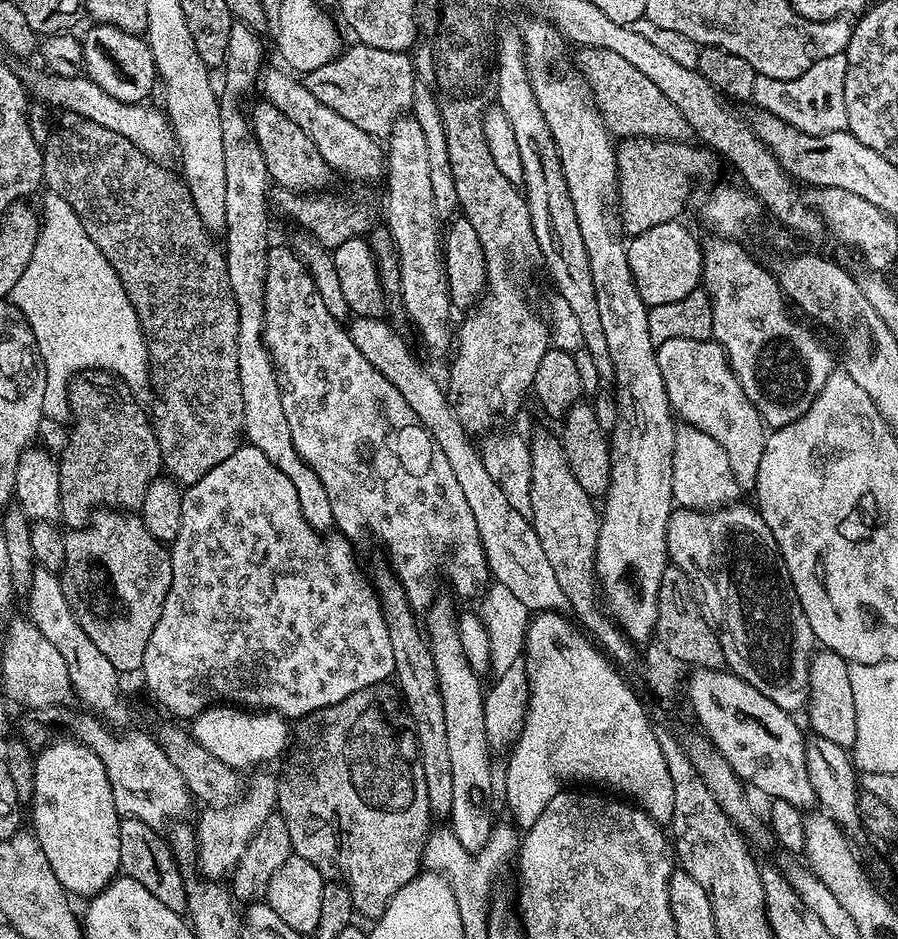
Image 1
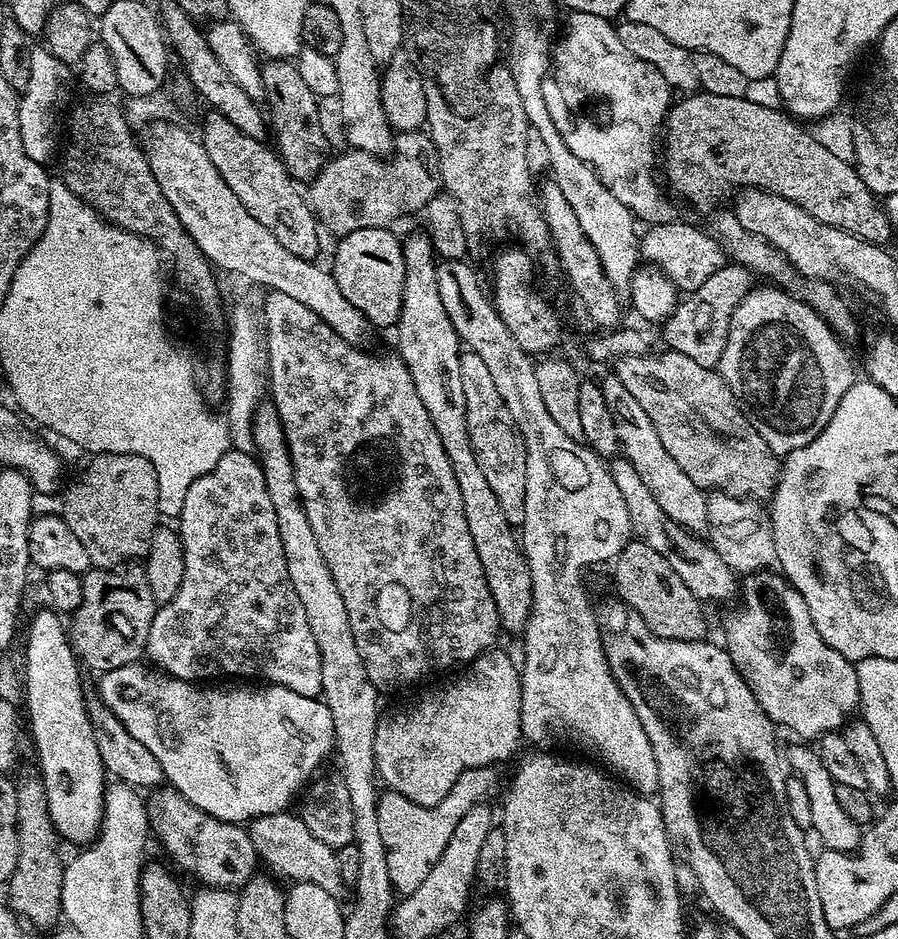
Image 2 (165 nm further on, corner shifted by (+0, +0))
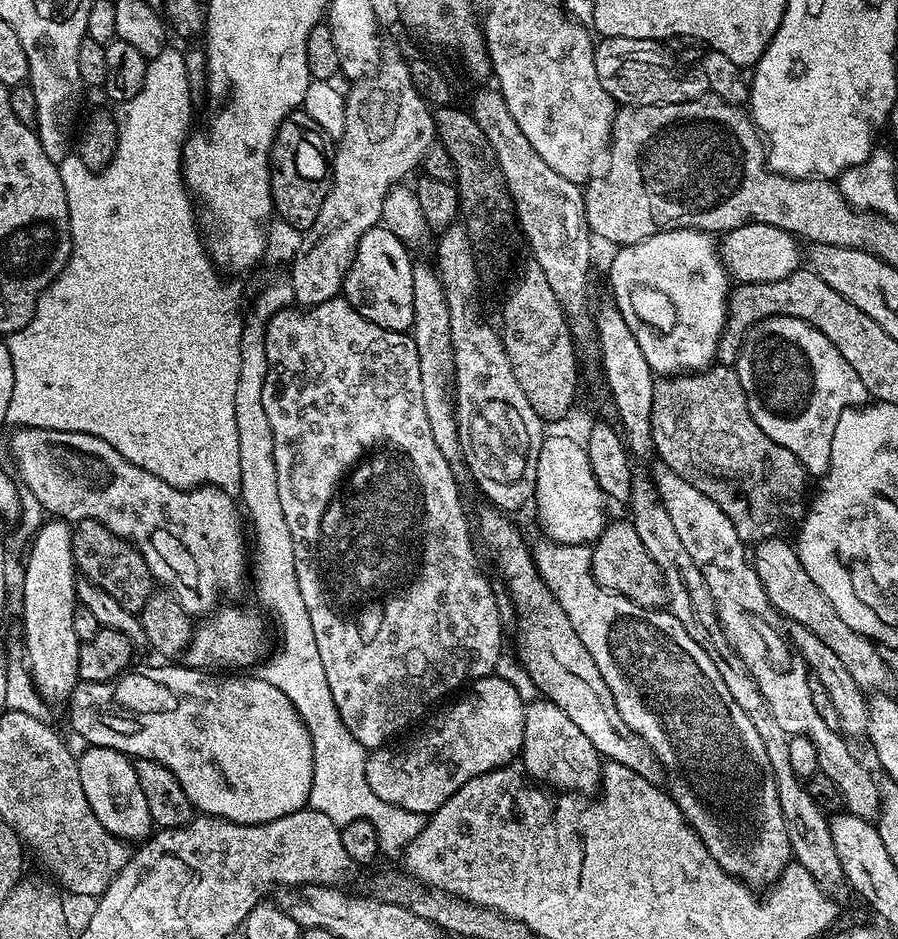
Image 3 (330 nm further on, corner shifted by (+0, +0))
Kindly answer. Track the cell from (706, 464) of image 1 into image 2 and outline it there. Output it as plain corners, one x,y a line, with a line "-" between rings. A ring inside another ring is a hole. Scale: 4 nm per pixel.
713,491
708,496
706,532
707,542
737,574
751,574
777,567
772,518
759,500
749,500
743,496
727,496
725,492

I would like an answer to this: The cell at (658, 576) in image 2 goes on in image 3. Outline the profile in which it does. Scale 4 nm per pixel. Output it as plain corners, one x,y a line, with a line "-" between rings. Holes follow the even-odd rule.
631,519
616,520
605,523
604,533
599,540
591,545
592,549
592,577
607,592
616,592
625,596
627,600
633,600
643,608
665,607
664,599
670,596
666,587
666,576
660,572
660,568
646,554
646,546
642,546
642,538
638,538
638,530
634,530

